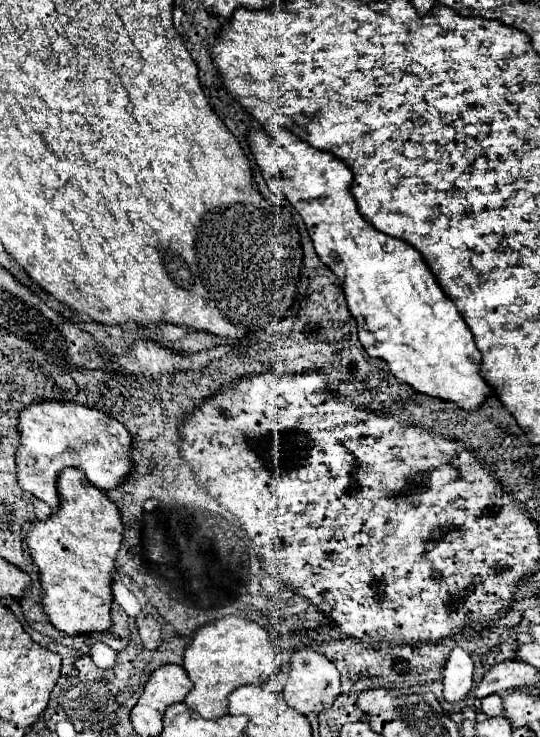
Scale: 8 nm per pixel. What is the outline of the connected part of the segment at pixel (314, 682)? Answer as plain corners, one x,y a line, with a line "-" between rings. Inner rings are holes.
298,650
290,658
290,672
288,672
288,682
284,686
284,698
290,708
296,712
308,716
312,712
322,712
330,708
340,694
340,672
336,666
322,654
314,650

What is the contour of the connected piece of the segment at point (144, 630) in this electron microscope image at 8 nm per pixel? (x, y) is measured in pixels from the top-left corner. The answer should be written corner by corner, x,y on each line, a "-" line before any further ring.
140,614
136,618
136,624
138,624
138,634
142,638
142,644
148,648
148,650
158,650
158,646
162,644
162,636
160,636
160,622
150,616
150,614

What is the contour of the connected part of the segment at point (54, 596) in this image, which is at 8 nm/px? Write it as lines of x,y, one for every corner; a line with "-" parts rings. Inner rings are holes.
64,470
60,480
58,480
58,492
60,492
60,502
62,506
56,510
54,516
50,516
44,522
34,522
32,530
28,532
28,550
30,556
34,558
38,570
40,570
40,580
44,588
42,596
42,606
50,618
50,622
70,634
90,634
90,632
104,632
112,628
112,584
114,584
114,574
116,574
116,558
120,552
122,544
122,518
120,510
116,508
114,502
108,500
104,492
94,488
86,476
80,470

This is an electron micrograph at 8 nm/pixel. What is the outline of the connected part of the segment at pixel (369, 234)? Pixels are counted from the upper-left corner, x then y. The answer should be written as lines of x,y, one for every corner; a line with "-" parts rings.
254,126
248,132
248,146
270,190
274,194
284,194
296,208
308,228
316,254
340,278
350,314
358,322
358,338
366,352
386,360
392,374
400,382
410,384
416,392
450,400
464,410
476,410
484,398
492,394
492,390
480,376
482,356
474,346
474,338
468,326
432,276
422,254
412,244
376,230
358,212
356,200
352,196
352,170
348,170
346,162
326,150
308,146
290,130
276,130
274,134
268,134
262,126

